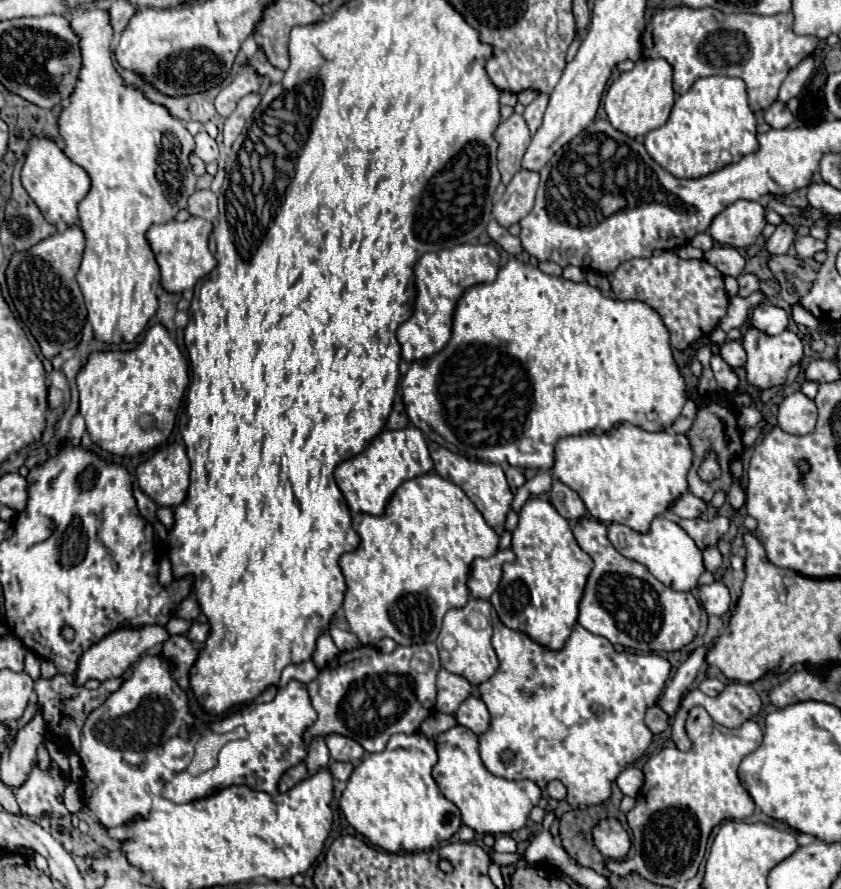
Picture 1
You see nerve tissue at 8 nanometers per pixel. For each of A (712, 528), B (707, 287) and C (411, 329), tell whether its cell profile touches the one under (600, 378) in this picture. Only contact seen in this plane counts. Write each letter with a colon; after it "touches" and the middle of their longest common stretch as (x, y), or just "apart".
A: apart
B: touches (653, 310)
C: touches (453, 317)

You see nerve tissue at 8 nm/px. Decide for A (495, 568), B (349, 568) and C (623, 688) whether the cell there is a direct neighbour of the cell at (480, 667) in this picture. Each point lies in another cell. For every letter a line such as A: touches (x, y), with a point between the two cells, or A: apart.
A: touches (480, 599)
B: touches (445, 613)
C: touches (495, 654)

